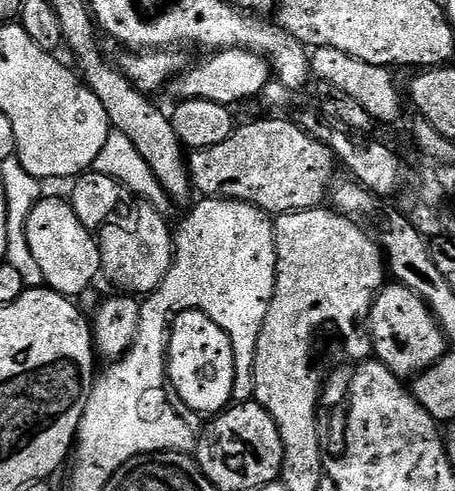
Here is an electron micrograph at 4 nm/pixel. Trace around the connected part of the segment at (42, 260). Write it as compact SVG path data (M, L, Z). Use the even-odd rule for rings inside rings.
M64 197L45 198L37 202L23 218L27 244L31 244L31 256L39 263L39 272L43 272L45 286L58 290L66 296L78 296L102 273L100 248L94 231L79 224L72 206Z

